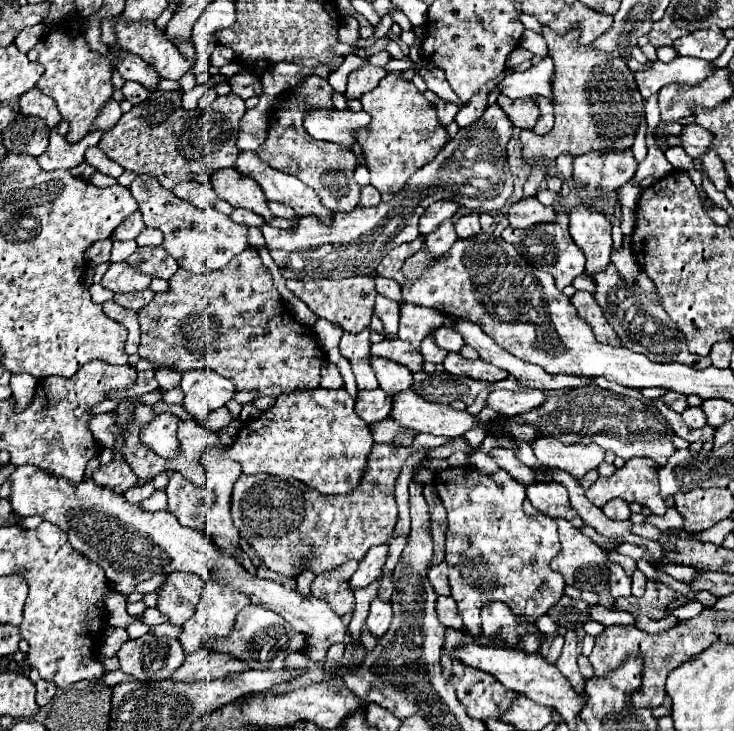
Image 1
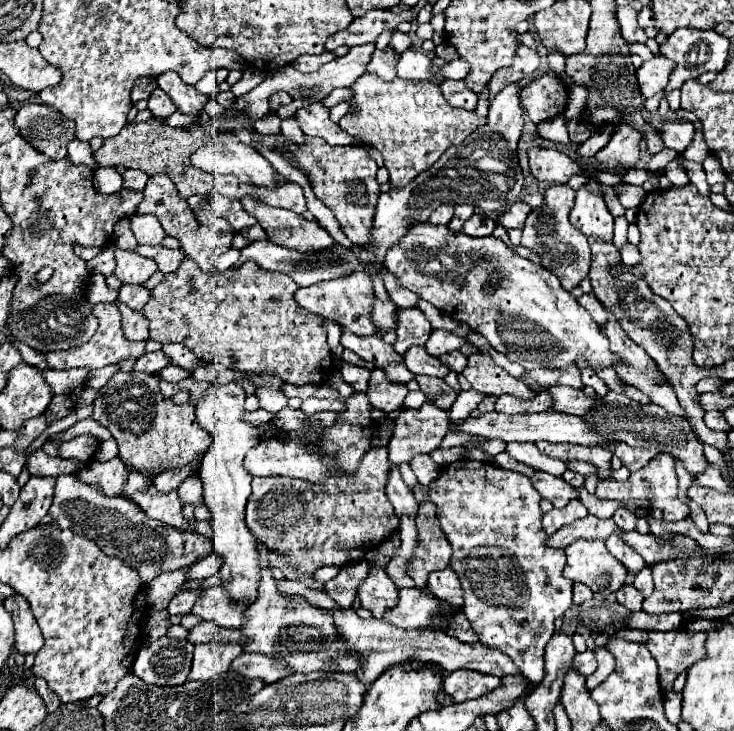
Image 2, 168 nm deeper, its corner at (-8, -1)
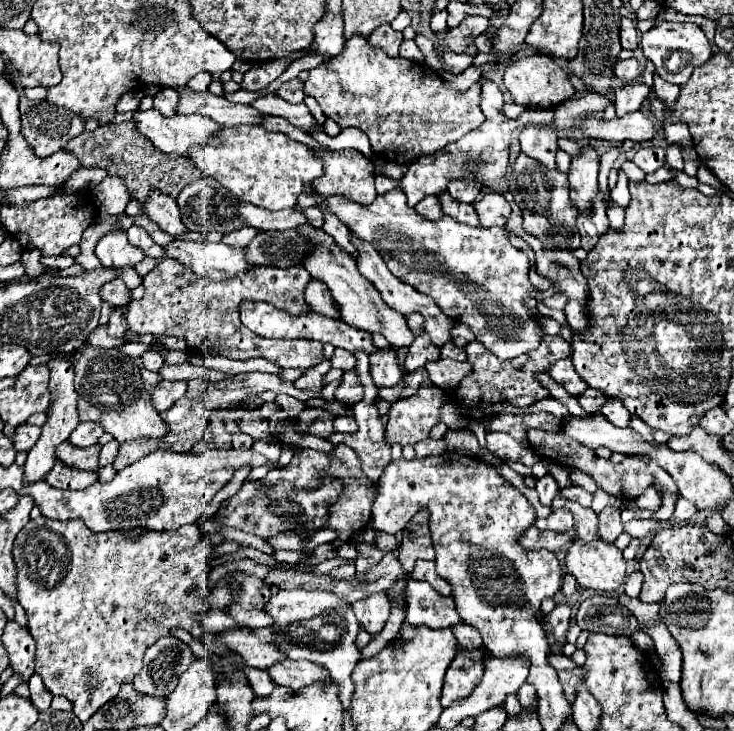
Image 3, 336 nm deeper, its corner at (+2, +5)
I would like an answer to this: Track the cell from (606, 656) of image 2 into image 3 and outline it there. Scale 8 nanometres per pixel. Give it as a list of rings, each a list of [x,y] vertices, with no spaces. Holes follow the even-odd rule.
[[[576,667],[576,669],[572,669],[572,671],[558,671],[558,681],[560,681],[562,691],[564,691],[564,695],[566,695],[566,699],[568,699],[570,703],[572,703],[574,697],[576,697],[574,689],[576,689],[576,683],[578,683],[582,677],[584,677],[584,667]]]

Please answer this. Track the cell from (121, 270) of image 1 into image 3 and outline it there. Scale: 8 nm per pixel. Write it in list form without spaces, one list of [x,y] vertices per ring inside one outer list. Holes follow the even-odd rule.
[[[112,231],[112,233],[104,235],[98,241],[94,253],[100,259],[100,263],[110,267],[110,269],[136,265],[138,261],[144,259],[144,253],[138,247],[132,247],[128,243],[126,231]]]

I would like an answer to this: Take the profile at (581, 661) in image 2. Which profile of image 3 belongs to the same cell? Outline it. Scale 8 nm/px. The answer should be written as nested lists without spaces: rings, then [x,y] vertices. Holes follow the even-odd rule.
[[[550,653],[550,655],[548,655],[548,663],[550,663],[556,671],[560,671],[560,669],[574,669],[574,667],[576,667],[574,661],[572,661],[570,657],[562,655],[562,653]]]

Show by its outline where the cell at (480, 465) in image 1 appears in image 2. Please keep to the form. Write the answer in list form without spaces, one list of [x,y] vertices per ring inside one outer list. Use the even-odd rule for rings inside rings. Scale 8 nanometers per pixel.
[[[506,452],[499,453],[494,456],[493,463],[502,469],[508,469],[516,471],[530,477],[534,469],[530,466],[524,465],[516,461],[513,457],[510,457]]]

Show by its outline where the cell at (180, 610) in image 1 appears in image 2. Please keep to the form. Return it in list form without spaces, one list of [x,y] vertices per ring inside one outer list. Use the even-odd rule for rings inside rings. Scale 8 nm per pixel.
[[[220,587],[204,589],[190,613],[204,621],[214,621],[220,627],[230,627],[230,629],[242,627],[242,613],[238,613],[232,607],[232,603],[228,603],[228,595],[224,595]]]

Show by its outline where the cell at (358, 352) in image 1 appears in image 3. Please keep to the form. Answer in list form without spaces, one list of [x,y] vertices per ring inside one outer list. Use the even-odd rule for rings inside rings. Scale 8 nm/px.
[[[336,349],[334,351],[334,357],[330,359],[332,367],[336,369],[342,369],[342,371],[350,371],[354,365],[356,365],[356,359],[352,353],[348,353],[346,349]]]

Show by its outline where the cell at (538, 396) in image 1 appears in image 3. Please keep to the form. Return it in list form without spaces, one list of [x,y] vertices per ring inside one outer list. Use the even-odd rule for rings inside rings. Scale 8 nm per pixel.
[[[588,387],[586,393],[582,393],[582,395],[578,397],[578,401],[580,401],[580,405],[582,405],[588,413],[598,413],[598,411],[602,409],[602,405],[608,401],[608,395],[602,393],[600,389]]]

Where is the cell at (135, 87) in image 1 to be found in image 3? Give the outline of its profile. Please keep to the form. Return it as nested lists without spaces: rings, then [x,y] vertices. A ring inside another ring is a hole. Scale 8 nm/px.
[[[164,87],[154,95],[154,109],[158,109],[164,117],[174,117],[178,113],[178,101],[180,101],[178,91]]]

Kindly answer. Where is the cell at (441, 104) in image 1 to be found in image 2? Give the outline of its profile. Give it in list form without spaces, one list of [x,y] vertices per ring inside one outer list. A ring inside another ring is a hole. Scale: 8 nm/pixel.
[[[444,79],[440,89],[442,89],[442,95],[444,95],[444,99],[448,101],[450,107],[458,107],[458,109],[464,109],[464,111],[474,111],[476,109],[478,95],[468,91],[464,81]]]

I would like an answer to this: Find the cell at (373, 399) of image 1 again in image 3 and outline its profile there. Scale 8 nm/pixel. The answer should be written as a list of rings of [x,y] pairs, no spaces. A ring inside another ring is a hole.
[[[382,349],[370,353],[370,373],[380,387],[392,387],[402,379],[402,371],[396,361],[396,349]]]

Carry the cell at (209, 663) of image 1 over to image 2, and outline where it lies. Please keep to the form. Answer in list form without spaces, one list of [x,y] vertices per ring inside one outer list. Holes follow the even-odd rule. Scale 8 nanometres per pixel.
[[[260,653],[238,655],[232,661],[230,671],[240,673],[242,677],[248,677],[248,679],[262,679],[266,683],[280,681],[282,677],[288,677],[292,673],[290,669],[284,667],[284,663],[280,663],[276,659],[268,659],[266,655],[260,655]]]

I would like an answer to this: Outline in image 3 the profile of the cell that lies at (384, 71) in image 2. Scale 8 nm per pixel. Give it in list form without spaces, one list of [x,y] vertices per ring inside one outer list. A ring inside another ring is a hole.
[[[384,23],[384,25],[378,25],[372,33],[370,33],[370,43],[378,49],[384,49],[390,57],[398,57],[398,47],[400,43],[404,41],[402,33],[394,31],[390,27],[390,23]]]

